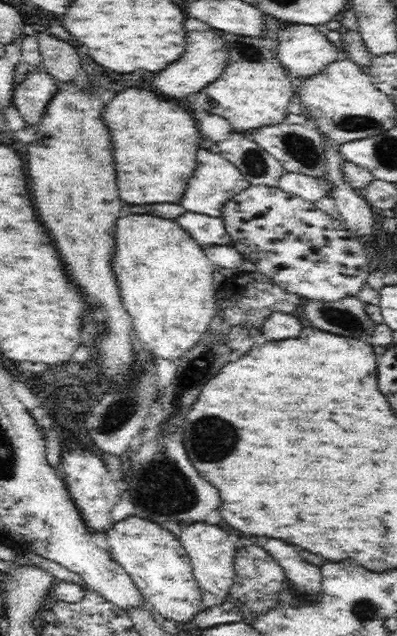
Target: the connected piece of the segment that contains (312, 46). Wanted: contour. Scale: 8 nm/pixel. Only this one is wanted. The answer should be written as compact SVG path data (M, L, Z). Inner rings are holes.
M295 23L282 29L278 57L293 79L311 78L339 59L337 46L325 37L325 30Z

